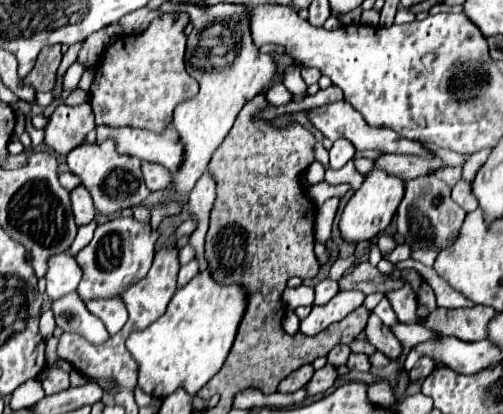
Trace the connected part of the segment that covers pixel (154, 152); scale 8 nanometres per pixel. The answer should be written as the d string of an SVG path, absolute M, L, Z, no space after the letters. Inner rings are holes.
M169 124L163 134L155 134L141 128L107 128L97 126L97 142L113 140L115 148L123 154L131 154L141 160L159 162L171 172L177 170L177 166L183 162L183 148L179 144L179 138Z

